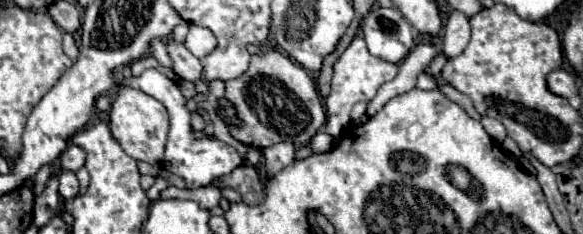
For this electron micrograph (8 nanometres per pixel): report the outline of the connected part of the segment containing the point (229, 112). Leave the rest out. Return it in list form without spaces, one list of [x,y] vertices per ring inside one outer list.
[[[217,99],[215,101],[215,111],[227,125],[241,125],[241,119],[237,117],[237,109],[235,109],[235,105],[231,101]]]

